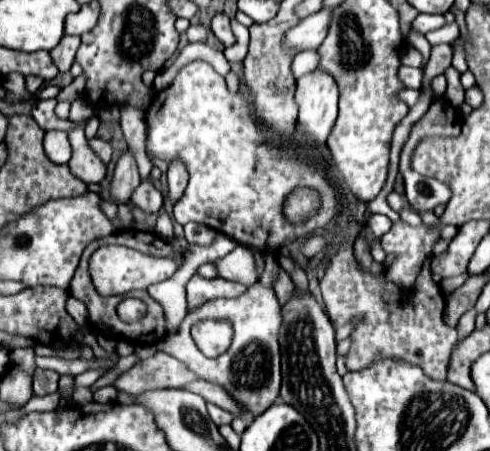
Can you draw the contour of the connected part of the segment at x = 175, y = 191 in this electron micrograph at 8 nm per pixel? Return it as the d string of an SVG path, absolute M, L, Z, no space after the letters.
M176 160L170 162L168 164L168 192L166 192L168 200L170 202L180 200L186 184L188 184L188 172L184 170L184 164Z

